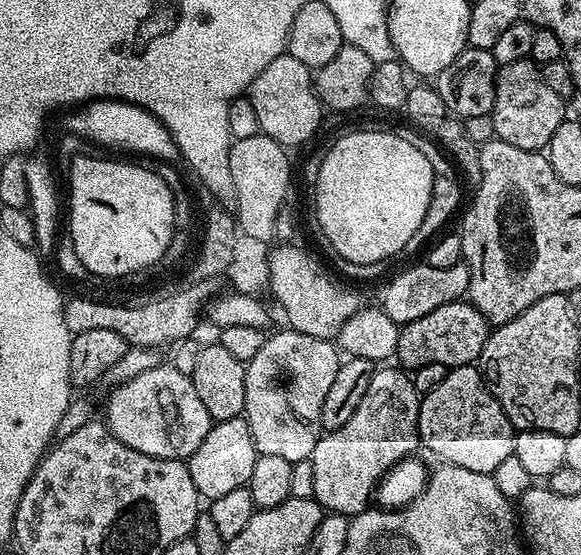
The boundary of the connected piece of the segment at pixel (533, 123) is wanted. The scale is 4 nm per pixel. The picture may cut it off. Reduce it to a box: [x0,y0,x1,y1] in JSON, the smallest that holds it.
[494,60,564,152]

